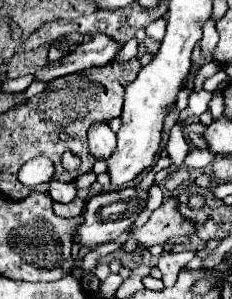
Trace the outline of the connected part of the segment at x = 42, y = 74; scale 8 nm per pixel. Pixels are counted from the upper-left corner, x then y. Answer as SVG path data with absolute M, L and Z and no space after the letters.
M94 33L84 43L80 43L76 47L76 51L62 57L56 65L46 65L46 67L38 69L34 73L34 77L36 77L36 81L50 83L50 81L56 79L56 75L62 77L62 75L68 75L68 73L84 71L88 67L106 65L116 57L116 53L120 49L122 49L122 43L114 41L112 37L108 37L104 33Z

